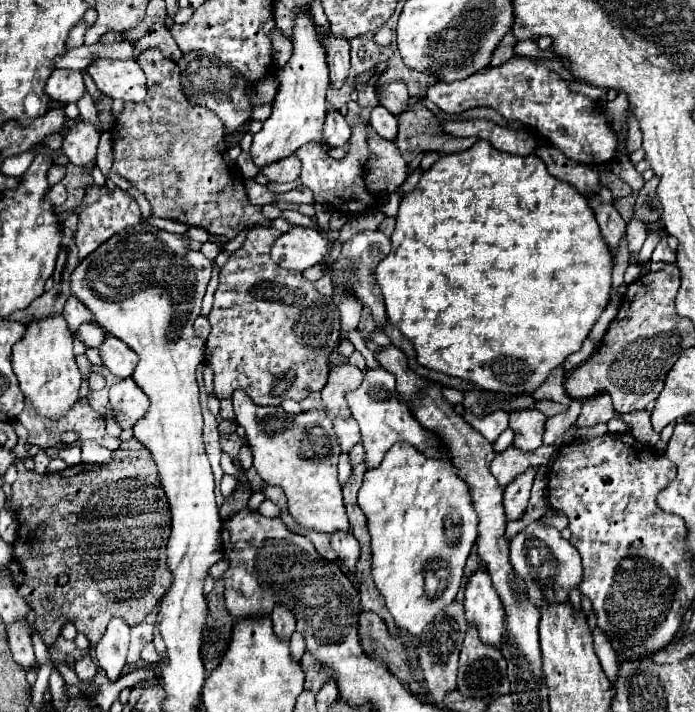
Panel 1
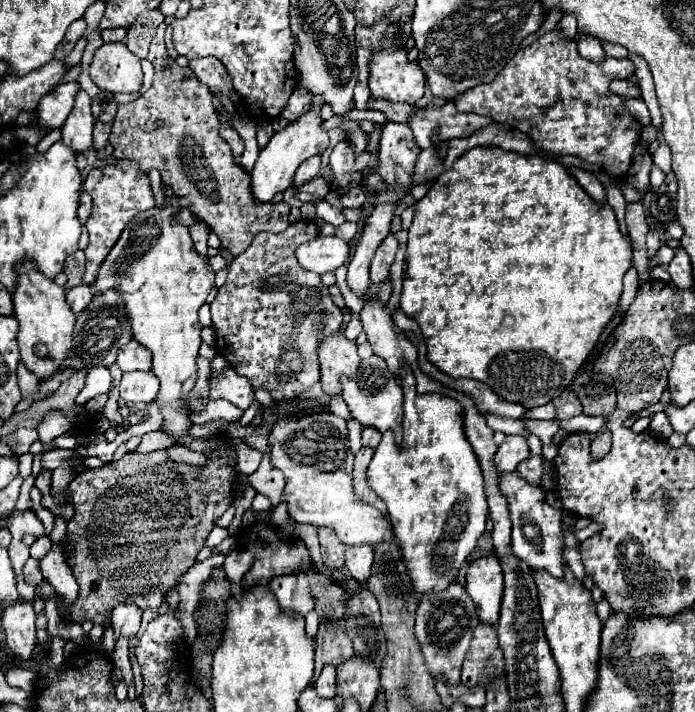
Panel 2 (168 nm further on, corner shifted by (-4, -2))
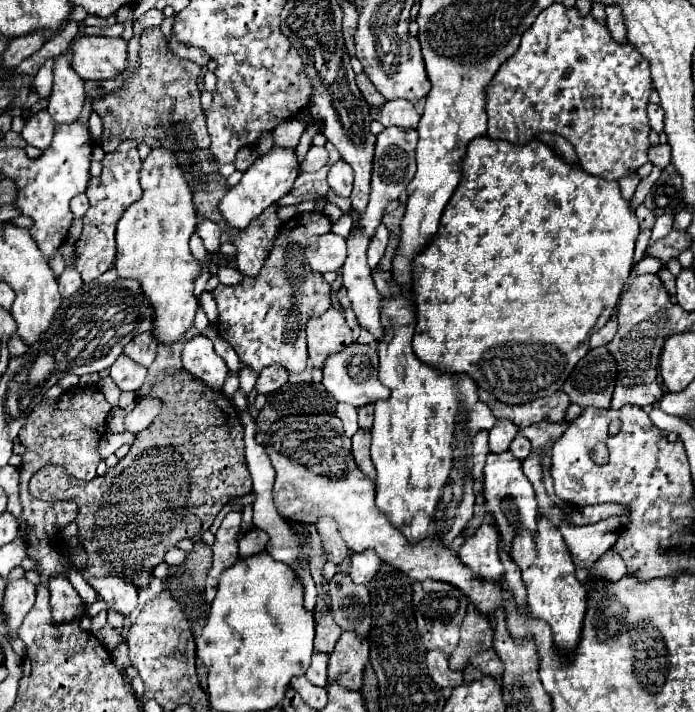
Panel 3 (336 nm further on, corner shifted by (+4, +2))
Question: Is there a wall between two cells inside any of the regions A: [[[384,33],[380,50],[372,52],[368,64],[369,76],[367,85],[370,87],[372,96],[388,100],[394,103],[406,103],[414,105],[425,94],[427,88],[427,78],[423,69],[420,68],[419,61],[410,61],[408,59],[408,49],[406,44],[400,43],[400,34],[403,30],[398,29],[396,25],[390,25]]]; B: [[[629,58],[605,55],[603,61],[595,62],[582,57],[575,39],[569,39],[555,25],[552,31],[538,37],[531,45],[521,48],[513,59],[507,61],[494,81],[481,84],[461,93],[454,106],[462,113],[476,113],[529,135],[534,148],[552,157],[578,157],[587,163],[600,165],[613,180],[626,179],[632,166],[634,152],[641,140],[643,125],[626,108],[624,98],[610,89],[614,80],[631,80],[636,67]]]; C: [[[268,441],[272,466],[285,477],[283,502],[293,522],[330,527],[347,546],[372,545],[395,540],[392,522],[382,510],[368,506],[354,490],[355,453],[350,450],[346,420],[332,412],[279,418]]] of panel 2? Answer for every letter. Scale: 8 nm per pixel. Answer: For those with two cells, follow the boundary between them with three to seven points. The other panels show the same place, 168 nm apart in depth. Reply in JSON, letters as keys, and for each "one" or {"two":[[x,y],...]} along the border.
{"A":"one","B":"one","C":"one"}

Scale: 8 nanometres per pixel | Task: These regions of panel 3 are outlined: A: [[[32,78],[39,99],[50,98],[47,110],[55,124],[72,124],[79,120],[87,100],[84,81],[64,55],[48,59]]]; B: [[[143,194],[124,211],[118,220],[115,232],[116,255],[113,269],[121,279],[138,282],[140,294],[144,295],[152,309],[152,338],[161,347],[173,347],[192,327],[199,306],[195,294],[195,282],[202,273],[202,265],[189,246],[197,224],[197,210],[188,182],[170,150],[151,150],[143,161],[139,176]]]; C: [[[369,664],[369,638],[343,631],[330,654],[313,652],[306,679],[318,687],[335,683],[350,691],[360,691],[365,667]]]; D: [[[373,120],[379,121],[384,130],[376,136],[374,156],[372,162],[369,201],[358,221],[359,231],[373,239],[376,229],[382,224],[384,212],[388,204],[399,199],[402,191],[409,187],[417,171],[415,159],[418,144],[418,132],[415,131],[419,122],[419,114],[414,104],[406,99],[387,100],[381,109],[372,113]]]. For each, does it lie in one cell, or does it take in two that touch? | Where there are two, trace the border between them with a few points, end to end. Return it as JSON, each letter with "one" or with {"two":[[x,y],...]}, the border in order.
{"A":{"two":[[55,59],[53,78],[49,96]]},"B":"one","C":{"two":[[329,654],[326,665],[325,686]]},"D":{"two":[[385,128],[395,125],[415,129]]}}

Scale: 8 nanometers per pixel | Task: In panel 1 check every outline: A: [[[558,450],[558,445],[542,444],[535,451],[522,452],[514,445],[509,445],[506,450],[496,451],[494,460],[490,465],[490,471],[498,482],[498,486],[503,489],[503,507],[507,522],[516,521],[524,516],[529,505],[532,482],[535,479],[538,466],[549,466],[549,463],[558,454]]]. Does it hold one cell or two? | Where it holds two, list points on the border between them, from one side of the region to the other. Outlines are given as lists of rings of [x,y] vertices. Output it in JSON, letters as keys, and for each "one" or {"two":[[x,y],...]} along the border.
{"A":{"two":[[536,468],[534,466],[527,468],[503,490]]}}

